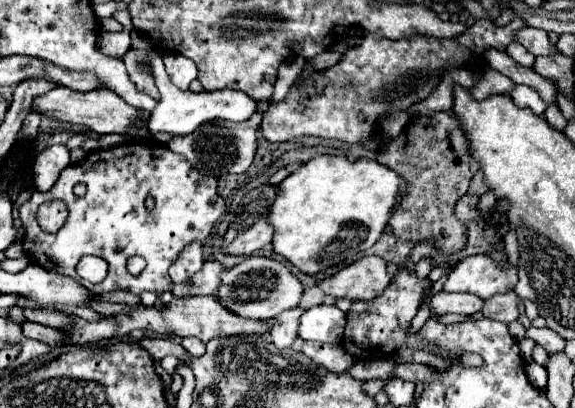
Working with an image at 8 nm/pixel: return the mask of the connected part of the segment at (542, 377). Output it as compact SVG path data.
M534 361L526 363L526 375L528 375L528 379L530 379L536 387L546 387L548 373L546 373L546 369L544 369L542 365L538 365L538 363L534 363Z

